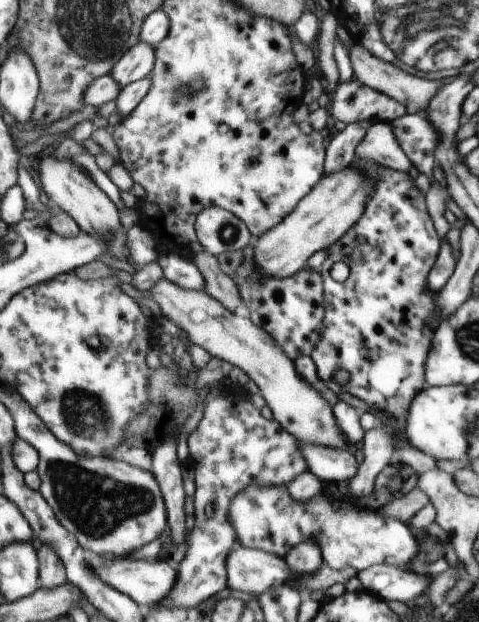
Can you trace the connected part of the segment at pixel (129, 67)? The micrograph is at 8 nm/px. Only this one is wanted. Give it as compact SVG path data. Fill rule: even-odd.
M138 41L136 45L128 49L112 68L112 78L122 88L132 81L140 80L150 74L156 60L156 50L147 42Z

